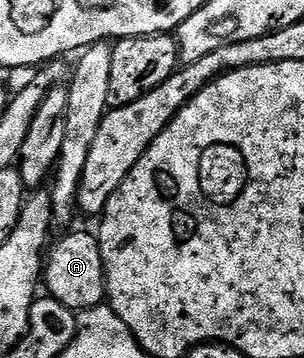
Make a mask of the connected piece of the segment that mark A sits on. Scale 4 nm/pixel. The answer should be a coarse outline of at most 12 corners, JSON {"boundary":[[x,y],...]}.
{"boundary":[[54,240],[43,262],[48,296],[70,311],[106,300],[101,242]]}

